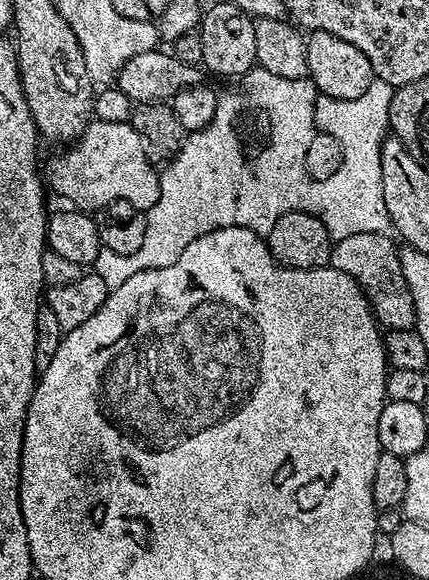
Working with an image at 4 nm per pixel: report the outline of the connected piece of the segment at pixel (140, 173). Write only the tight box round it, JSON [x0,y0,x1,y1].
[47,121,161,212]

